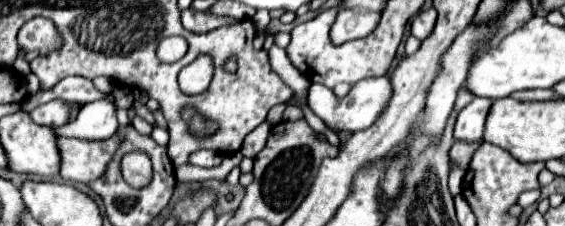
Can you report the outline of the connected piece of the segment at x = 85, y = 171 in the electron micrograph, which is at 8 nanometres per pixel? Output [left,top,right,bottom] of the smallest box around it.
[58,133,122,183]

